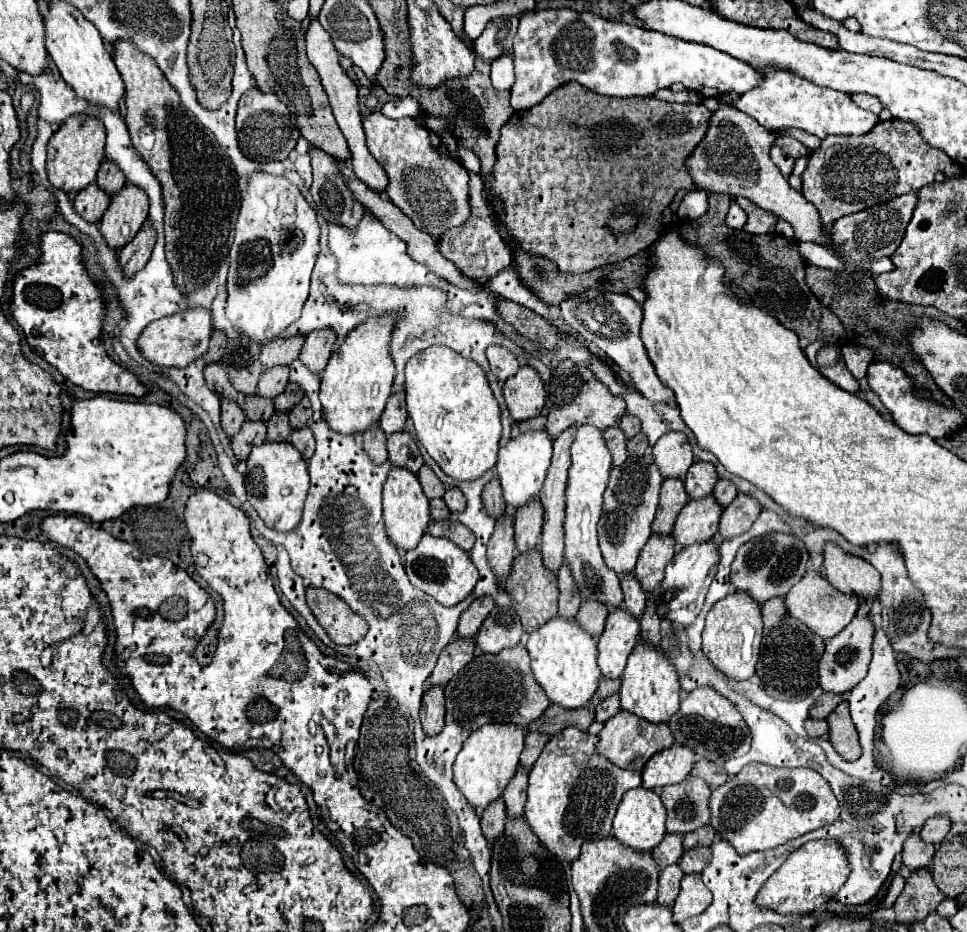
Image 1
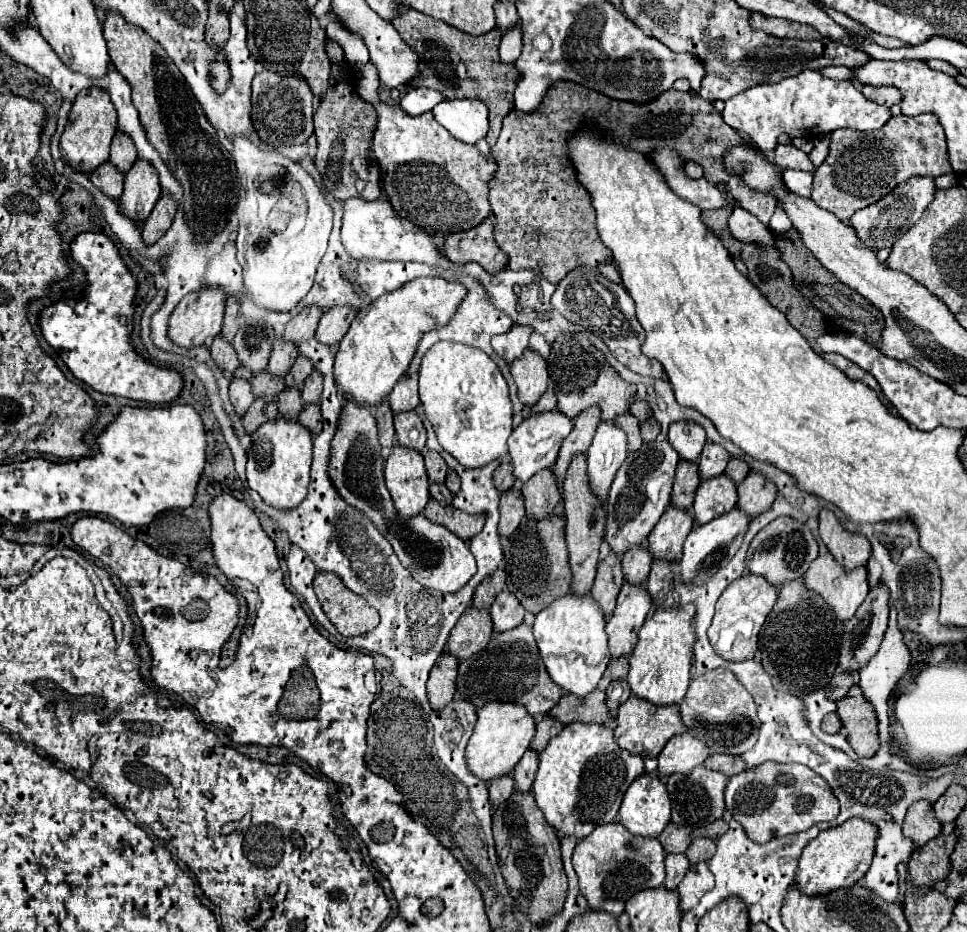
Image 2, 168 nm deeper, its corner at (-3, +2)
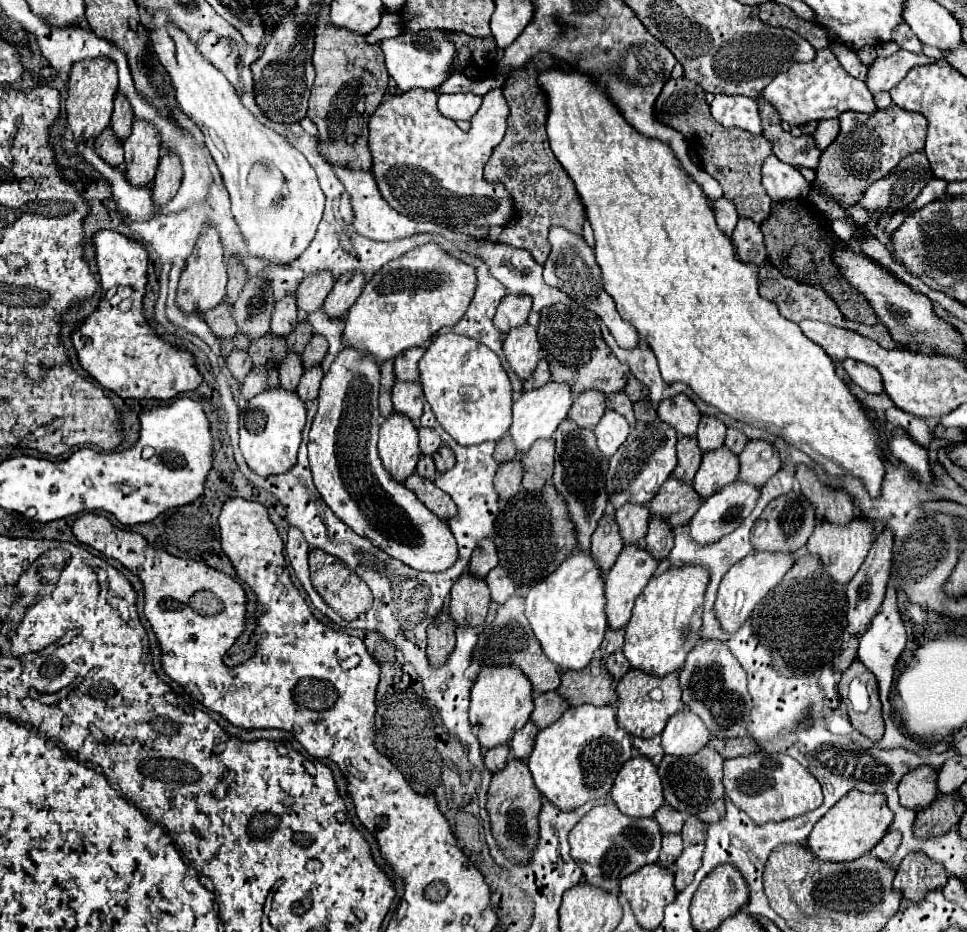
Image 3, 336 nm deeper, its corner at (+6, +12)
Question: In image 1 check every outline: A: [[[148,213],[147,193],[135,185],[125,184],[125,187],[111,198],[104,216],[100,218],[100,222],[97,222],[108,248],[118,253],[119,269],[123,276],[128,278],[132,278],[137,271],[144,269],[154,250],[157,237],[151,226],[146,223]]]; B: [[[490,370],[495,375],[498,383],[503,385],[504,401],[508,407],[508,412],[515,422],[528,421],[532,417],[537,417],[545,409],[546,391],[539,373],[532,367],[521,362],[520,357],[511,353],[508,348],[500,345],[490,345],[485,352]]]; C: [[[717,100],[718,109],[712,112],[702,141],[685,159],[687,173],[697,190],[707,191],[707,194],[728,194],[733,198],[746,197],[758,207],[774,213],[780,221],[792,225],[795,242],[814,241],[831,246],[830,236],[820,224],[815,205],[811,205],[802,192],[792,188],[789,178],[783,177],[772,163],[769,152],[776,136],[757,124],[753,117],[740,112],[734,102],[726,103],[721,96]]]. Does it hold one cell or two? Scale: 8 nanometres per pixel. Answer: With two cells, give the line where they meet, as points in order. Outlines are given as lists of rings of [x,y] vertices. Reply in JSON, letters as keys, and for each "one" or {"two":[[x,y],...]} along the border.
{"A":{"two":[[145,222],[132,238],[118,253]]},"B":{"two":[[522,363],[517,371],[502,384]]},"C":"one"}

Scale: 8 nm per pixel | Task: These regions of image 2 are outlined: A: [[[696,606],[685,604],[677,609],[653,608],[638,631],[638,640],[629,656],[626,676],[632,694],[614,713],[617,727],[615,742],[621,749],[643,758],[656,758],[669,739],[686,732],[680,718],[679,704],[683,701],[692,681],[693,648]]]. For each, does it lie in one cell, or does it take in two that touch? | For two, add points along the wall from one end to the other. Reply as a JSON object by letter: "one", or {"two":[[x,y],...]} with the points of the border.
{"A":{"two":[[632,694],[636,694],[648,702],[659,705],[678,704]]}}

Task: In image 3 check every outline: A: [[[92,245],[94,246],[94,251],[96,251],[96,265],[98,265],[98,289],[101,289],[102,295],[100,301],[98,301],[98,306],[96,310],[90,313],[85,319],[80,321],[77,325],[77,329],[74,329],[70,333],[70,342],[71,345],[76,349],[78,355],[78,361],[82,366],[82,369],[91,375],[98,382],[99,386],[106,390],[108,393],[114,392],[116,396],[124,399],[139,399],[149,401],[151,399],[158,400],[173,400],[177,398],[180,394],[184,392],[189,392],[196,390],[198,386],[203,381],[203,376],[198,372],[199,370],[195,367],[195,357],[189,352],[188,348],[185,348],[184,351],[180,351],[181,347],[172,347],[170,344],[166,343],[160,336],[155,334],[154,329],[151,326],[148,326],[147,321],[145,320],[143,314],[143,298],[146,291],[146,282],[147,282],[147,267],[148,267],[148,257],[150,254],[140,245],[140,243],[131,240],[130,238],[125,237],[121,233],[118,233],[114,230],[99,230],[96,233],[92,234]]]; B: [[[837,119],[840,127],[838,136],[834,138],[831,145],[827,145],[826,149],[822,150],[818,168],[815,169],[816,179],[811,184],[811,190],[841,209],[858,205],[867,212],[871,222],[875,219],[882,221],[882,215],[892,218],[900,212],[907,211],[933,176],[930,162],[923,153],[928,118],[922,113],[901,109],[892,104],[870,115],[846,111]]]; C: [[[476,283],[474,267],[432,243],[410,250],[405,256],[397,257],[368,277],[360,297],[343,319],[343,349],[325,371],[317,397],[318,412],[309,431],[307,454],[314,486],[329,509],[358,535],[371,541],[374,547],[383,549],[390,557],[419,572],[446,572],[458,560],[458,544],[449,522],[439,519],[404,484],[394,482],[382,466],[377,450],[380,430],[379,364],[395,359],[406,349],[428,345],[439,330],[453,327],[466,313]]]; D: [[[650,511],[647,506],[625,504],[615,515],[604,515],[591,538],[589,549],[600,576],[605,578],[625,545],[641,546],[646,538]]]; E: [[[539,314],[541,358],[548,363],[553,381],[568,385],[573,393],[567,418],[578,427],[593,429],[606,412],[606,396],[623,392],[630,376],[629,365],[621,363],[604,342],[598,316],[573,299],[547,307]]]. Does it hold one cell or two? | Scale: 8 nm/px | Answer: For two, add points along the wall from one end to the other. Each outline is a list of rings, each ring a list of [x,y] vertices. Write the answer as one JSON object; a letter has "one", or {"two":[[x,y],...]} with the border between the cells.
{"A":"one","B":{"two":[[922,152],[907,154],[893,169],[877,178],[855,204]]},"C":{"two":[[343,348],[352,347],[361,355],[374,359],[378,364]]},"D":{"two":[[615,515],[614,520],[617,524],[621,540],[625,544]]},"E":{"two":[[573,396],[591,389],[597,390],[605,396]]}}

